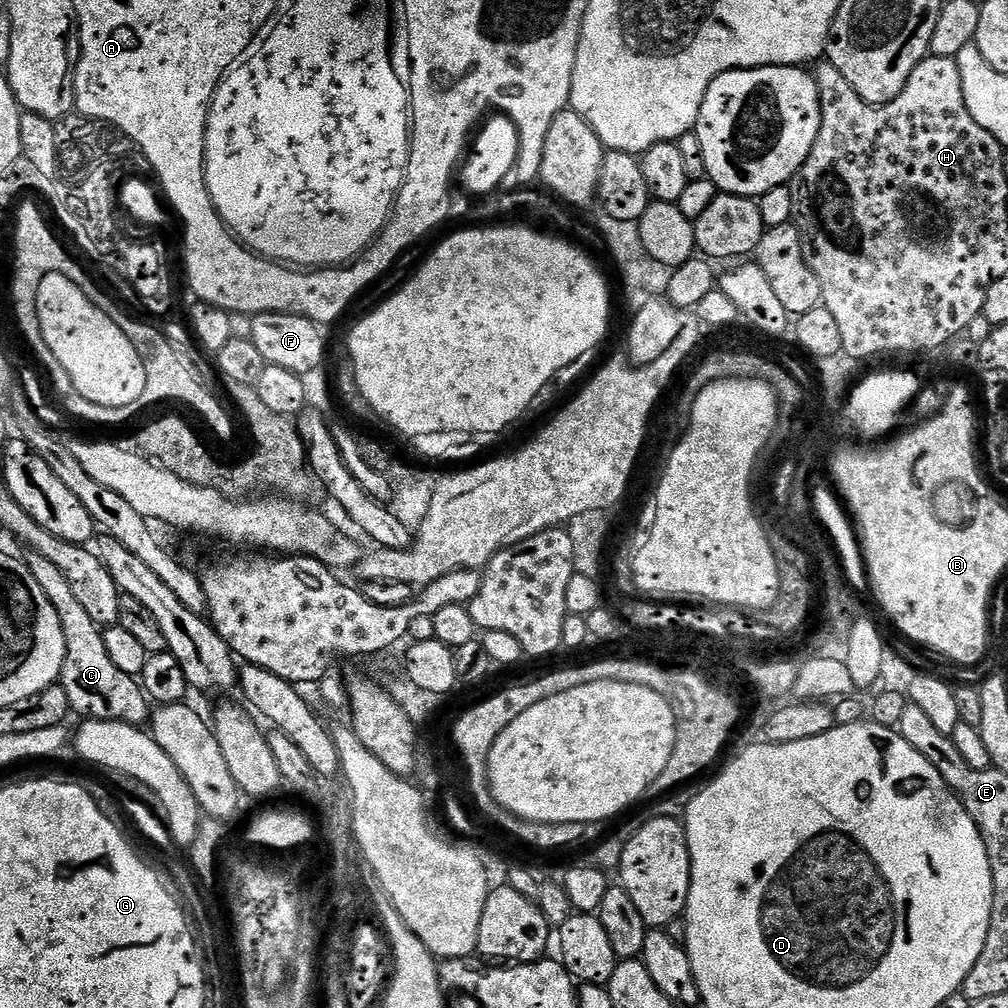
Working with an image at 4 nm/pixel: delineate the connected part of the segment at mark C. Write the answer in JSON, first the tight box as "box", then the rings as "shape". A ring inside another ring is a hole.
{"box":[26,554,150,725],"shape":[[[35,554],[29,557],[26,563],[30,574],[34,574],[38,586],[42,586],[42,591],[46,593],[46,598],[50,598],[50,606],[58,610],[58,622],[62,622],[66,654],[58,683],[66,690],[66,698],[70,698],[72,712],[80,715],[80,718],[90,720],[113,720],[123,724],[147,725],[150,720],[150,701],[144,695],[139,679],[130,674],[122,674],[122,670],[114,666],[110,653],[106,651],[102,628],[90,618],[89,611],[79,604],[62,570],[58,570],[58,566],[54,566],[54,562],[50,562],[47,558]]]}

